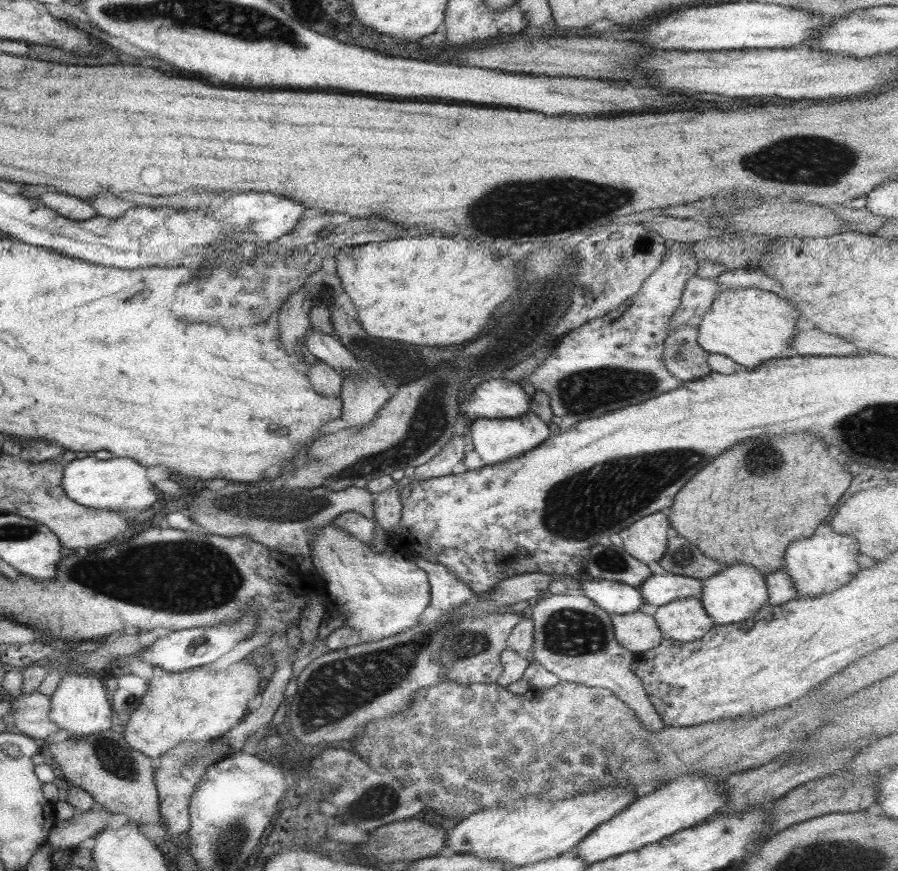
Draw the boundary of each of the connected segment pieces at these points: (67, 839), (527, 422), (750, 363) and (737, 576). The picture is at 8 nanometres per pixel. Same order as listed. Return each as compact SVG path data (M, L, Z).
M90 809L85 813L75 812L73 817L69 818L69 820L57 820L57 822L51 828L48 838L46 839L47 844L49 844L49 848L52 850L49 852L49 854L54 853L55 850L73 850L73 848L79 844L79 842L88 838L93 838L93 836L97 835L101 830L105 829L106 818L110 815L111 814L105 810L101 810L101 812L92 812Z
M531 412L515 418L477 418L468 425L470 426L473 450L486 466L505 463L507 460L522 456L527 450L541 444L541 441L545 440L550 433L547 425Z
M759 288L725 289L715 295L710 309L711 311L703 314L701 323L696 328L696 344L705 353L723 355L747 369L757 368L765 361L791 356L788 349L796 333L794 321L800 313L786 297Z
M735 563L723 567L720 572L701 582L701 593L698 596L702 608L709 615L715 625L733 624L748 619L767 603L767 589L765 589L764 575L755 567L745 563Z

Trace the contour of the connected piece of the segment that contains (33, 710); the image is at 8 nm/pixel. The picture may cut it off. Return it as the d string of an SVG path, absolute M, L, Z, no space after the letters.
M35 692L7 697L7 701L11 704L11 714L7 720L10 729L41 742L58 737L59 728L53 724L53 720L49 720L49 696Z

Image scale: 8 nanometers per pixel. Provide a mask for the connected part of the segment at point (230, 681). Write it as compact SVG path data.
M251 658L234 662L225 671L219 672L207 671L207 665L178 673L153 667L141 704L137 705L121 729L125 742L153 760L179 743L207 743L223 736L243 720L247 702L258 693L258 667L256 660Z

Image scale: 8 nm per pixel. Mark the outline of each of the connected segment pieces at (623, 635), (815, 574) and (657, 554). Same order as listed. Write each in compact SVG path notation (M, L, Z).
M639 611L612 614L610 621L616 641L634 654L654 649L663 639L651 615Z
M832 530L824 536L811 535L793 540L785 549L782 566L795 587L795 598L817 597L846 585L860 570L856 562L857 554L857 540Z
M665 511L644 516L618 532L623 550L643 564L657 562L667 548L669 521Z

